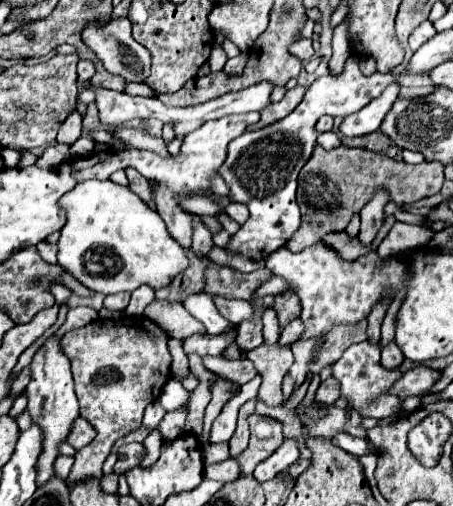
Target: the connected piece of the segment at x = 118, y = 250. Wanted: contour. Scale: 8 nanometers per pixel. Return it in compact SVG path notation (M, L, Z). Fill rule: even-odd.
M87 181L79 183L73 191L63 195L59 201L67 211L67 223L61 229L59 239L59 265L71 273L79 283L89 287L91 291L99 291L103 295L119 293L119 291L135 291L141 285L149 285L151 289L167 287L175 275L185 271L191 261L185 255L185 249L167 235L165 223L153 209L149 209L137 195L131 195L129 187L115 185L111 181Z

